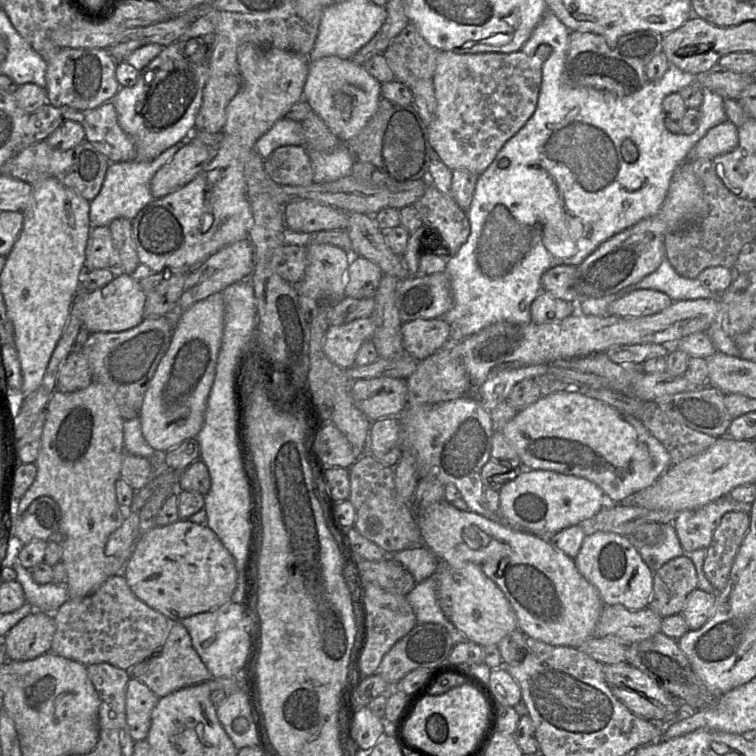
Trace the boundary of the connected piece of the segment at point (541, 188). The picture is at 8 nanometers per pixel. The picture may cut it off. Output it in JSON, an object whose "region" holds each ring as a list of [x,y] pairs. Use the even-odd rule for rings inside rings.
{"region":[[[547,11],[534,28],[530,38],[521,48],[521,51],[526,55],[535,56],[536,50],[540,45],[546,44],[552,47],[550,56],[542,65],[541,86],[535,111],[521,129],[502,146],[487,169],[479,175],[471,204],[466,211],[470,224],[469,237],[459,250],[449,257],[444,271],[451,285],[453,304],[441,318],[451,326],[452,331],[460,331],[463,337],[474,334],[482,328],[499,321],[523,324],[531,322],[530,304],[542,291],[541,277],[544,272],[557,265],[578,266],[605,240],[633,226],[640,220],[657,214],[666,199],[672,177],[678,166],[709,129],[728,120],[724,110],[723,97],[708,88],[702,88],[703,102],[698,108],[701,114],[701,121],[696,131],[691,134],[674,134],[665,127],[664,119],[666,115],[662,109],[663,99],[671,93],[680,92],[688,85],[697,84],[697,75],[685,72],[673,63],[669,63],[666,73],[660,80],[649,81],[639,91],[624,97],[618,97],[591,87],[573,87],[566,84],[563,80],[563,73],[570,42],[570,33],[568,28],[552,11]]]}

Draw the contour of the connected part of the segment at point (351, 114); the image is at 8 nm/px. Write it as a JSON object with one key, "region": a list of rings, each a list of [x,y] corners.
{"region":[[[326,56],[309,61],[303,99],[342,141],[355,137],[368,123],[381,99],[381,83],[352,59]]]}

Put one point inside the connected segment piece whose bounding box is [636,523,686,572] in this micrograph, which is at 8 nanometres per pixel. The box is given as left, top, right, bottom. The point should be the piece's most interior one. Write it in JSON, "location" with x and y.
{"location":[655,556]}

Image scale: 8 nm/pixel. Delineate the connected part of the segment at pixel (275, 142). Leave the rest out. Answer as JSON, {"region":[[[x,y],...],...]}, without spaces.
{"region":[[[285,117],[278,120],[257,140],[254,150],[266,159],[275,149],[285,145],[305,146],[301,122]]]}

